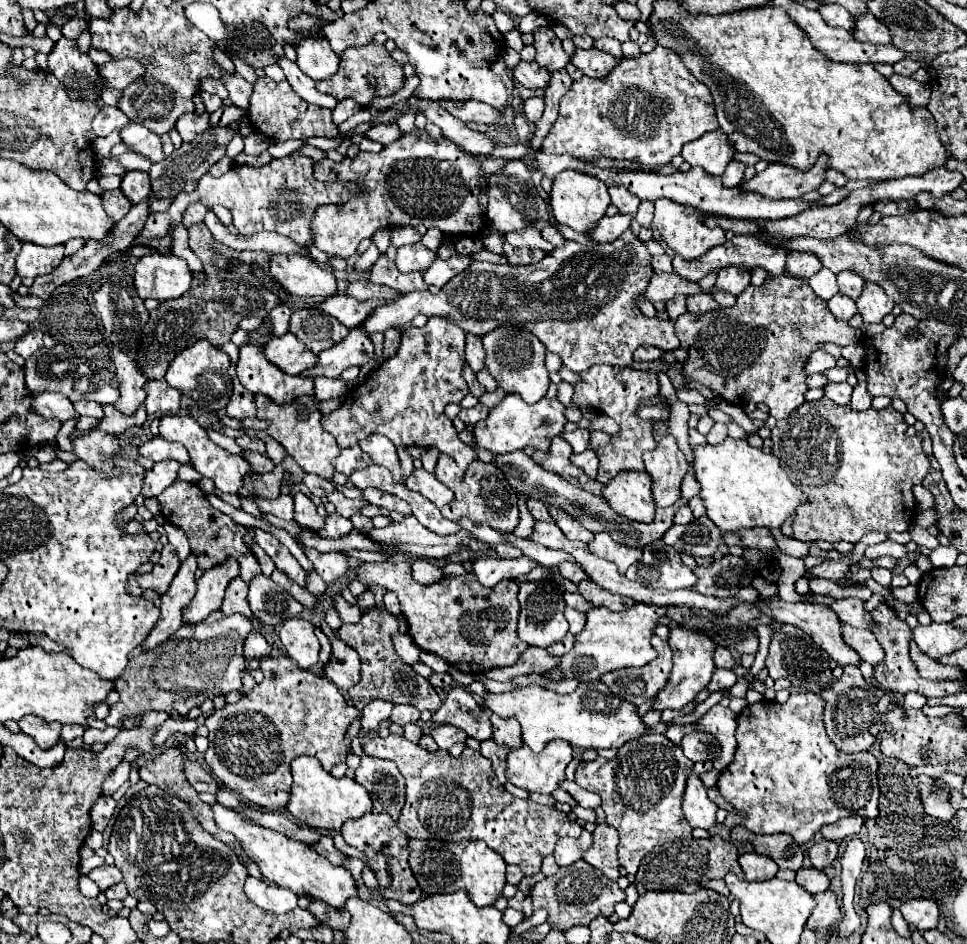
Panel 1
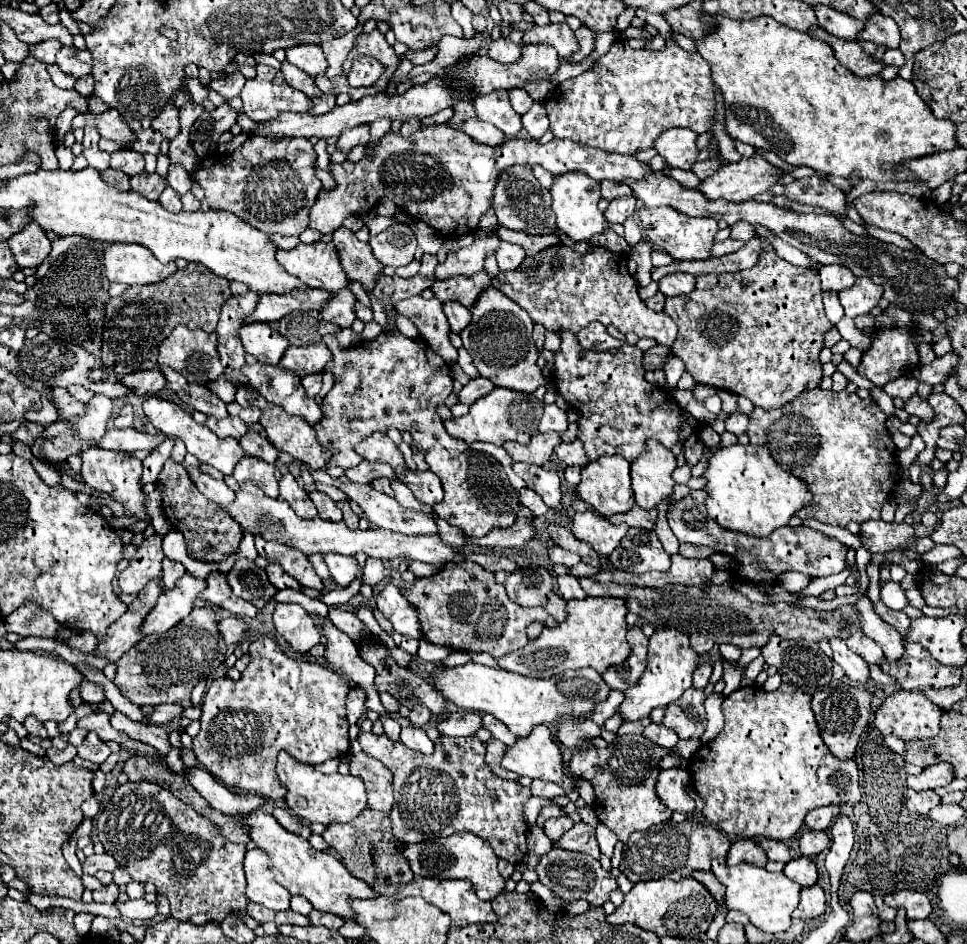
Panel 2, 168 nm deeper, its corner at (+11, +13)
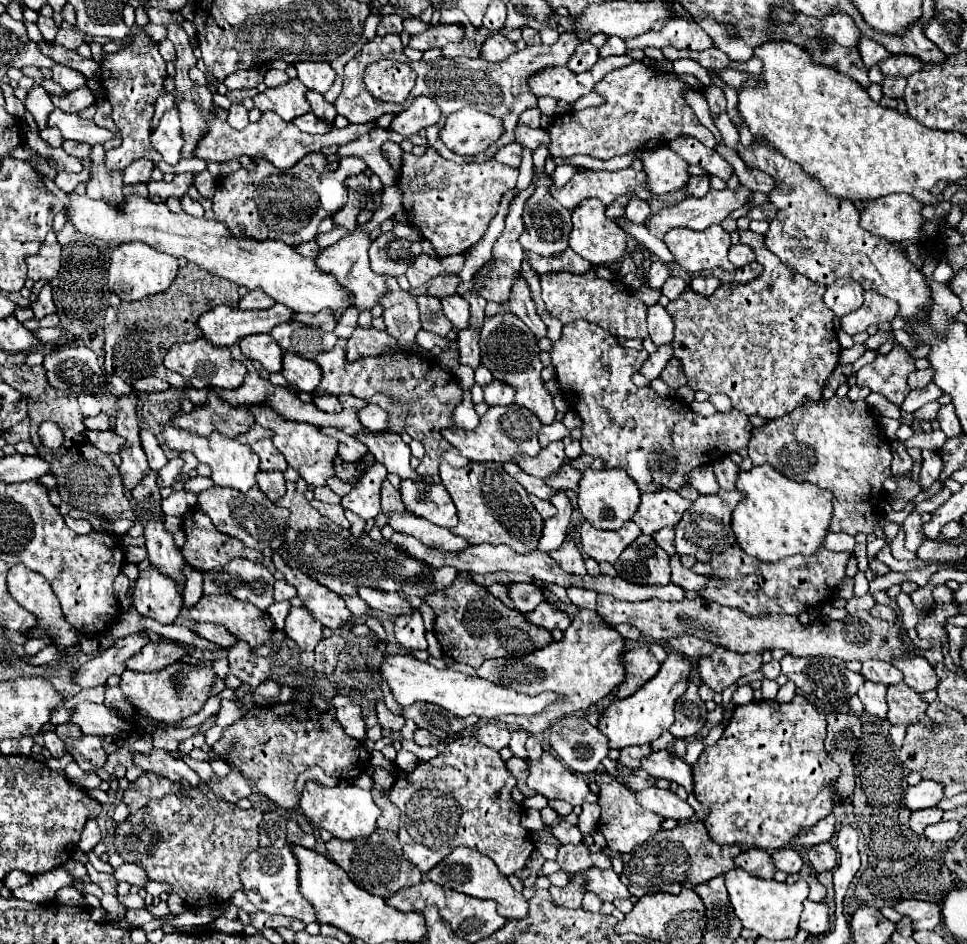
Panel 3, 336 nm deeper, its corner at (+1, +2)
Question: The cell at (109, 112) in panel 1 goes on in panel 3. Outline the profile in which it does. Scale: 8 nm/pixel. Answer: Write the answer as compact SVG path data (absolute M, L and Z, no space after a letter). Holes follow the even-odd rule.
M101 145L91 147L91 179L87 183L89 197L109 197L109 201L119 203L123 181L119 169L109 169L105 165L105 151Z

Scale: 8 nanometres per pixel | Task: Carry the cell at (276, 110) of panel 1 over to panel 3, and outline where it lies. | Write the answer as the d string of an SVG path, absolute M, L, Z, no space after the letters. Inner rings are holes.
M289 79L285 85L279 85L275 89L265 89L263 93L255 95L255 107L261 113L273 111L285 121L293 121L295 117L301 117L309 113L309 105L305 99L307 87L299 83L299 79Z

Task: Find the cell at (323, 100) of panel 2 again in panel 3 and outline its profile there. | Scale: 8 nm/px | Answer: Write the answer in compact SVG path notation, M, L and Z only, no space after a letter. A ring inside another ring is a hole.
M307 113L307 115L299 117L299 119L295 119L293 123L295 123L303 133L319 133L319 135L323 135L323 133L327 133L327 131L331 131L331 129L335 127L335 125L329 123L329 121L315 117L315 113Z

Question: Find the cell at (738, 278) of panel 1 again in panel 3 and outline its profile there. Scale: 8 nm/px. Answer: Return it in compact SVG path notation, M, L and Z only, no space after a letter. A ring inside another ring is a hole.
M731 245L729 249L729 261L735 265L735 267L743 267L751 261L755 261L755 253L751 251L749 245Z

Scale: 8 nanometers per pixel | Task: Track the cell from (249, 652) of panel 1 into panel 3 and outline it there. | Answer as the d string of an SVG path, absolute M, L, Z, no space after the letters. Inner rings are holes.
M199 623L199 625L195 625L195 629L193 629L199 637L203 637L203 639L207 639L207 641L213 641L213 643L217 643L217 645L221 645L221 647L229 647L229 645L235 645L235 635L231 635L223 625L211 625L211 623Z

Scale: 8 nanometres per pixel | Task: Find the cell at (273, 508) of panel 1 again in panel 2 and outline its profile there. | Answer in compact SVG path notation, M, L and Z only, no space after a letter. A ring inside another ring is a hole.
M243 456L241 462L237 464L233 476L237 482L245 482L245 480L255 482L271 498L279 496L279 486L277 486L273 464L267 464L259 458L253 458L253 456Z

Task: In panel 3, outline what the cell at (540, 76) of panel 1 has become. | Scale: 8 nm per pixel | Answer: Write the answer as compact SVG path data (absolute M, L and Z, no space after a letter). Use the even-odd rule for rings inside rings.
M489 35L481 47L481 57L485 57L487 61L493 61L493 63L499 63L499 61L505 61L515 51L517 51L515 43L511 43L507 37Z

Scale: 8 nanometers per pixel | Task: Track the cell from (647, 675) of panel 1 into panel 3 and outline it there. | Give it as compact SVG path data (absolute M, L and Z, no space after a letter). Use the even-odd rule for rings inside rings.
M647 645L627 649L623 655L623 663L627 669L627 681L623 685L619 685L617 699L631 697L637 689L641 689L659 671L659 661L655 659L655 655L649 651Z

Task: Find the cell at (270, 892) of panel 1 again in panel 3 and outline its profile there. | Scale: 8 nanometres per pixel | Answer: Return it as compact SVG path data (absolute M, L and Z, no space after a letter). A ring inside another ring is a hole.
M287 845L281 847L281 849L277 849L277 847L261 849L259 847L255 853L251 853L251 857L247 857L247 861L243 861L243 871L239 875L241 875L243 887L245 887L245 895L249 897L249 901L257 909L271 913L271 915L295 917L303 923L315 921L315 913L313 913L311 905L299 893L295 857L293 857L293 853Z

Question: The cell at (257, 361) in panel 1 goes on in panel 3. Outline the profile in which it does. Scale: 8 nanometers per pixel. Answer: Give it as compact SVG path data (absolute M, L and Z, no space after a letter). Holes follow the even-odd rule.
M319 429L319 431L325 433L325 435L329 435L329 437L339 439L339 457L341 457L343 461L357 463L357 461L361 461L363 455L367 453L367 447L365 447L359 439L355 439L355 437L351 437L351 435L345 435L345 433L339 431L339 429Z

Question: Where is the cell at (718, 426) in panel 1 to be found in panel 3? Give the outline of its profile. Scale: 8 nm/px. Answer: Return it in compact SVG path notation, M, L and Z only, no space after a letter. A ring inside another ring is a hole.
M663 527L661 531L653 533L653 539L657 541L657 545L661 549L665 549L669 555L675 553L675 533L673 533L673 527Z

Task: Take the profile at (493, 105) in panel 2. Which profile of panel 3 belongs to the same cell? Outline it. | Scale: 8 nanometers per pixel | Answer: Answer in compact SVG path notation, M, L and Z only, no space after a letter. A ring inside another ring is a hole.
M519 123L515 127L515 141L533 151L543 143L549 143L549 133L543 131L543 129L533 129L533 127L527 127L527 125Z

